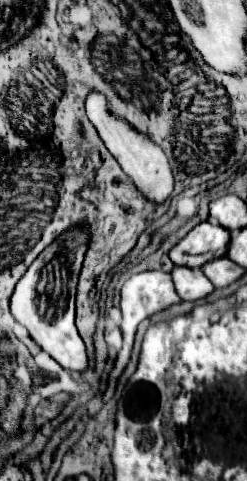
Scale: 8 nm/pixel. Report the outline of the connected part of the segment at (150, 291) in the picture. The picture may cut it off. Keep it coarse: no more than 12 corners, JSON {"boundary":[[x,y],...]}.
{"boundary":[[142,271],[122,287],[122,351],[110,387],[124,373],[136,327],[180,303],[170,273]]}

